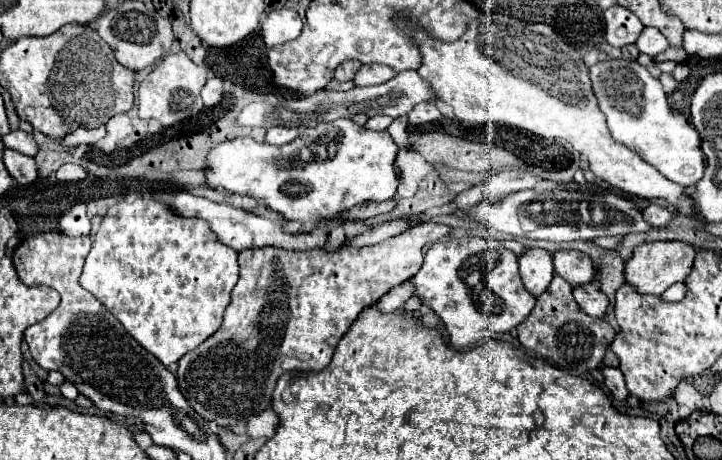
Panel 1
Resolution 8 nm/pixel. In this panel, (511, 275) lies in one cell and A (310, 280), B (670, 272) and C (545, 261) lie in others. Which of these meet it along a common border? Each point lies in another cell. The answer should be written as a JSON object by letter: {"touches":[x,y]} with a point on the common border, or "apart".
{"A":{"touches":[419,268]},"B":"apart","C":{"touches":[522,280]}}

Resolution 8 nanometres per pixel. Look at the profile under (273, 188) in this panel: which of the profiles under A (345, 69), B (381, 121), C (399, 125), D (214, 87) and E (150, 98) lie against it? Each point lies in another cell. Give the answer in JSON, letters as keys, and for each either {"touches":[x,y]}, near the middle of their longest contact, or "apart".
{"A":"apart","B":{"touches":[374,129]},"C":{"touches":[392,138]},"D":"apart","E":"apart"}

